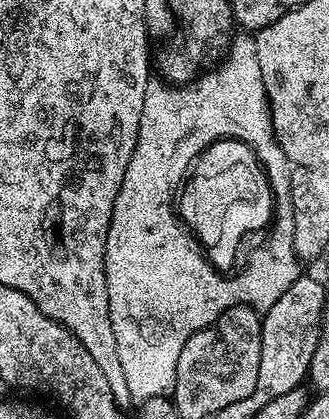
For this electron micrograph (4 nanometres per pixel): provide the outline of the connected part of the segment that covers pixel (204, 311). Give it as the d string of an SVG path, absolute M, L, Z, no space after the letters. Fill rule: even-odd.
M238 35L233 37L224 59L217 67L199 75L185 86L171 86L166 82L152 82L148 86L144 94L144 110L140 114L136 146L112 206L112 222L106 243L108 310L112 318L112 330L116 333L120 367L124 370L128 394L134 402L173 393L180 350L184 350L184 342L188 342L195 332L214 323L220 314L224 314L224 310L237 304L248 304L259 310L270 308L272 302L276 302L276 298L280 298L280 294L284 294L284 290L288 290L288 286L292 286L292 282L296 282L300 275L299 258L296 253L292 253L284 258L284 264L268 264L268 278L242 278L246 272L250 272L254 256L258 256L258 252L262 252L262 248L274 240L274 228L278 228L278 188L274 188L274 176L270 176L266 162L268 158L280 155L282 147L274 139L270 127L270 99L266 96L266 87L260 74L254 36ZM215 138L230 140L230 224L224 226L226 230L218 228L218 234L210 234L200 240L194 228L188 226L180 216L176 194L180 188L173 179L183 175L186 160L193 155L194 149L204 147L206 141ZM226 242L230 244L228 250L212 250L224 248Z

